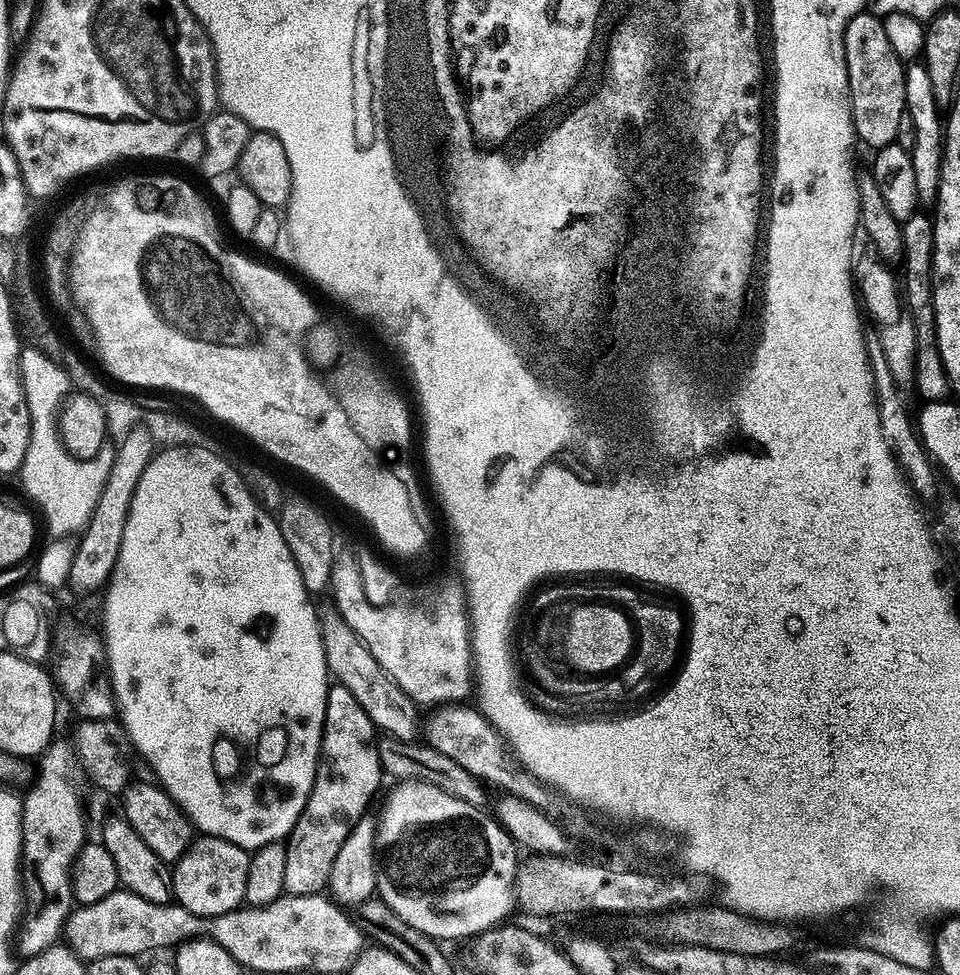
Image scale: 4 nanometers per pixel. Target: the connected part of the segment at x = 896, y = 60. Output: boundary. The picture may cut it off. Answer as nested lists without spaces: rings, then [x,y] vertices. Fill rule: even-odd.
[[[862,10],[846,26],[844,57],[848,71],[848,101],[852,103],[852,125],[861,145],[869,144],[872,150],[897,143],[906,119],[906,71],[901,60],[890,46],[883,19]]]

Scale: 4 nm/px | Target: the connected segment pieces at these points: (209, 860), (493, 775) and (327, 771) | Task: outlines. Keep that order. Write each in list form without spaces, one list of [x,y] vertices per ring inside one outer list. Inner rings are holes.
[[[201,835],[199,838],[193,839],[189,848],[180,855],[179,860],[175,861],[171,873],[172,891],[177,905],[198,916],[221,916],[226,914],[226,910],[216,908],[218,904],[214,904],[214,890],[226,890],[226,896],[224,896],[226,900],[234,898],[232,900],[234,906],[230,906],[230,912],[245,903],[249,853],[245,849],[239,848],[234,842],[228,842],[228,856],[226,856],[224,846],[226,846],[226,841],[222,838]],[[210,846],[214,846],[214,852],[212,852]],[[212,854],[220,854],[220,860],[224,860],[224,866],[228,866],[228,876],[224,872],[220,872],[220,868],[216,868],[216,866],[222,866],[222,864],[216,862],[218,858],[212,858]]]
[[[460,702],[451,706],[440,706],[428,720],[428,725],[423,725],[422,736],[426,744],[441,754],[458,762],[459,766],[476,776],[476,779],[485,785],[497,784],[500,790],[511,789],[516,776],[512,773],[513,761],[510,759],[509,749],[499,732],[492,727],[487,717],[480,711],[475,712],[472,708],[463,708]]]
[[[333,683],[326,698],[320,765],[310,798],[286,837],[284,892],[289,896],[315,896],[329,887],[331,868],[351,830],[368,812],[372,795],[380,788],[382,769],[377,748],[378,729],[358,706],[358,698]]]

